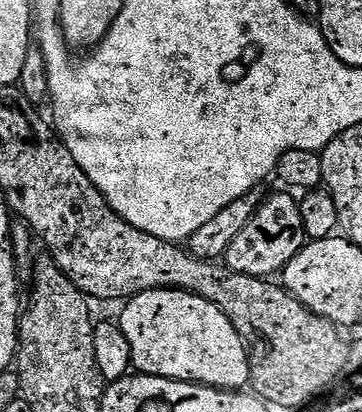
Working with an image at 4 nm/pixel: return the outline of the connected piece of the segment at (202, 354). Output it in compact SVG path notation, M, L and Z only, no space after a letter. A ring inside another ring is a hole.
M183 290L141 291L128 297L123 315L117 318L125 340L129 340L131 365L139 374L171 378L182 382L184 379L200 379L202 385L211 385L224 392L239 392L243 385L251 382L251 356L249 347L229 320L229 316L217 304L203 299L200 295Z

